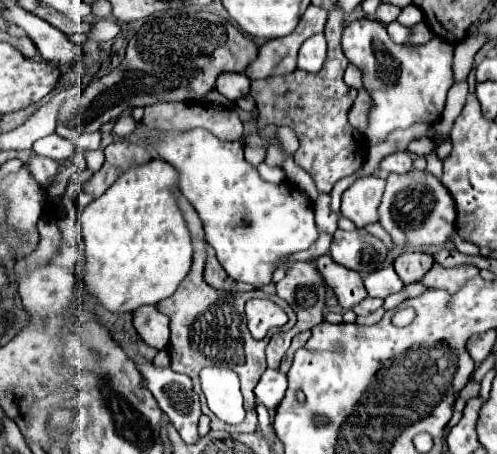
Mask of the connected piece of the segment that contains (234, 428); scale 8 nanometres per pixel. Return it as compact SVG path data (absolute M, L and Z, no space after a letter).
M175 189L175 199L177 205L183 213L183 219L187 223L187 229L191 233L191 241L193 241L193 265L191 271L187 273L187 277L181 281L181 285L177 287L177 291L163 299L157 307L161 313L165 313L169 317L169 329L171 329L171 343L167 347L167 353L171 357L171 369L185 373L193 379L195 391L203 397L203 391L199 387L199 371L207 365L207 363L215 363L215 361L225 361L225 365L229 369L233 369L239 379L241 379L241 393L245 397L245 419L239 425L227 425L223 421L219 421L207 407L205 397L201 399L201 409L205 415L209 415L211 419L211 429L219 429L219 431L227 431L227 433L253 433L257 429L257 413L255 413L255 395L253 389L259 381L259 377L263 375L263 371L267 369L265 365L265 347L267 347L267 337L257 341L251 337L249 329L247 329L247 319L245 319L245 303L251 297L267 297L267 293L255 289L249 293L229 293L229 291L219 291L219 289L211 289L205 281L203 281L203 265L205 265L205 233L201 227L201 221L195 213L195 209L191 207L191 203L181 195L179 189Z

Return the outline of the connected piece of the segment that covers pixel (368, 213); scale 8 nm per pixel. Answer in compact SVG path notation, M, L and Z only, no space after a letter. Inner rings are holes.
M369 175L359 177L341 197L341 215L353 221L357 227L377 223L377 207L383 195L385 179Z

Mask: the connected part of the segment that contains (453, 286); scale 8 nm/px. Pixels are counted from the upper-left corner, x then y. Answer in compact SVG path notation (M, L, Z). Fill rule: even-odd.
M435 263L431 267L431 271L421 279L421 283L427 287L437 287L437 289L445 289L449 293L457 293L457 289L467 279L471 279L475 275L477 275L477 267L473 267L473 265L461 265L461 267L445 269L439 263Z

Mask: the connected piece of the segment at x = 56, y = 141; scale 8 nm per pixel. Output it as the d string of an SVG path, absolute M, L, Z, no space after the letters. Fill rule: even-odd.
M53 133L53 135L47 135L47 137L36 141L33 144L33 150L38 155L63 161L75 153L75 145L73 145L73 141L67 141L67 139Z

